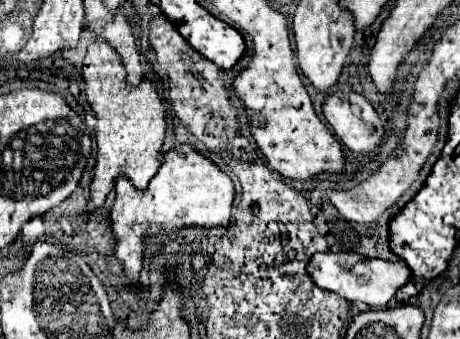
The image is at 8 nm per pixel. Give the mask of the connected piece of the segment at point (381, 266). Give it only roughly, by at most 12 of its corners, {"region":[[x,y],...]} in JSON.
{"region":[[319,252],[309,274],[349,302],[385,308],[411,278],[403,260]]}

